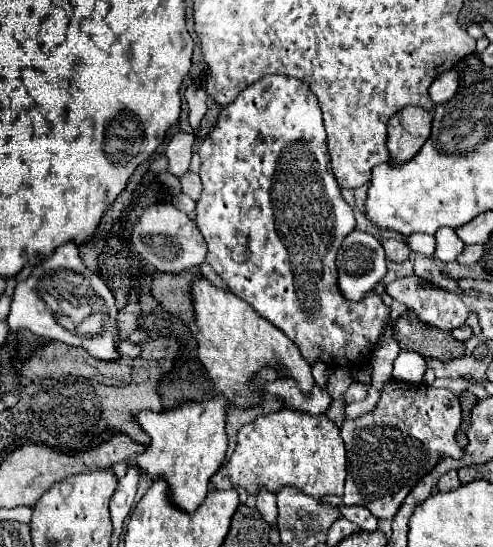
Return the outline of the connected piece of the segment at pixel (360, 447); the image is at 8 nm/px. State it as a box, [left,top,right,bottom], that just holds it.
[341,379,463,519]

